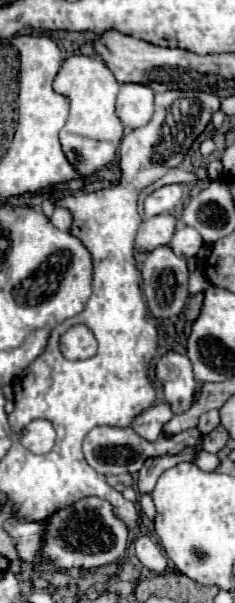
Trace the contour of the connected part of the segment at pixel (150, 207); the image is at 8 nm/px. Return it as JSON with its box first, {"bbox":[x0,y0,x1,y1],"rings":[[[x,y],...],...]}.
{"bbox":[144,185,182,217],"rings":[[[164,185],[150,193],[144,201],[144,211],[148,217],[160,215],[160,213],[170,213],[176,209],[176,205],[182,199],[182,187],[180,185]]]}

